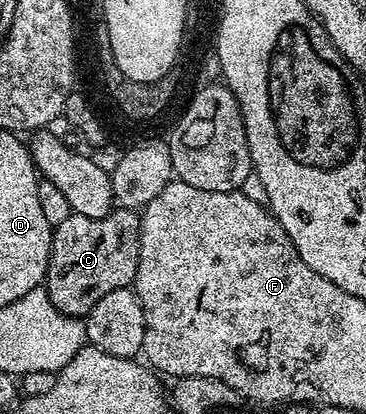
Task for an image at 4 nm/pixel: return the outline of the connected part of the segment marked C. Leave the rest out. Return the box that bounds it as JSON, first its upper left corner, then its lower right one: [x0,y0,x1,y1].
[44,208,142,316]

